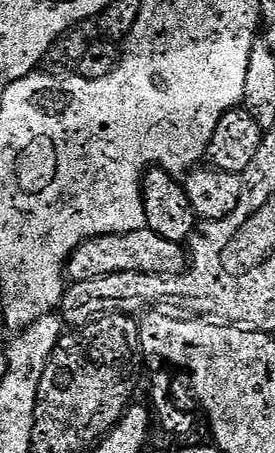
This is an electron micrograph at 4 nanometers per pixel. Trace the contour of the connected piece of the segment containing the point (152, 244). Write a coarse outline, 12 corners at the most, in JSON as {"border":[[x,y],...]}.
{"border":[[146,228],[75,248],[72,282],[121,271],[186,274],[180,242]]}

